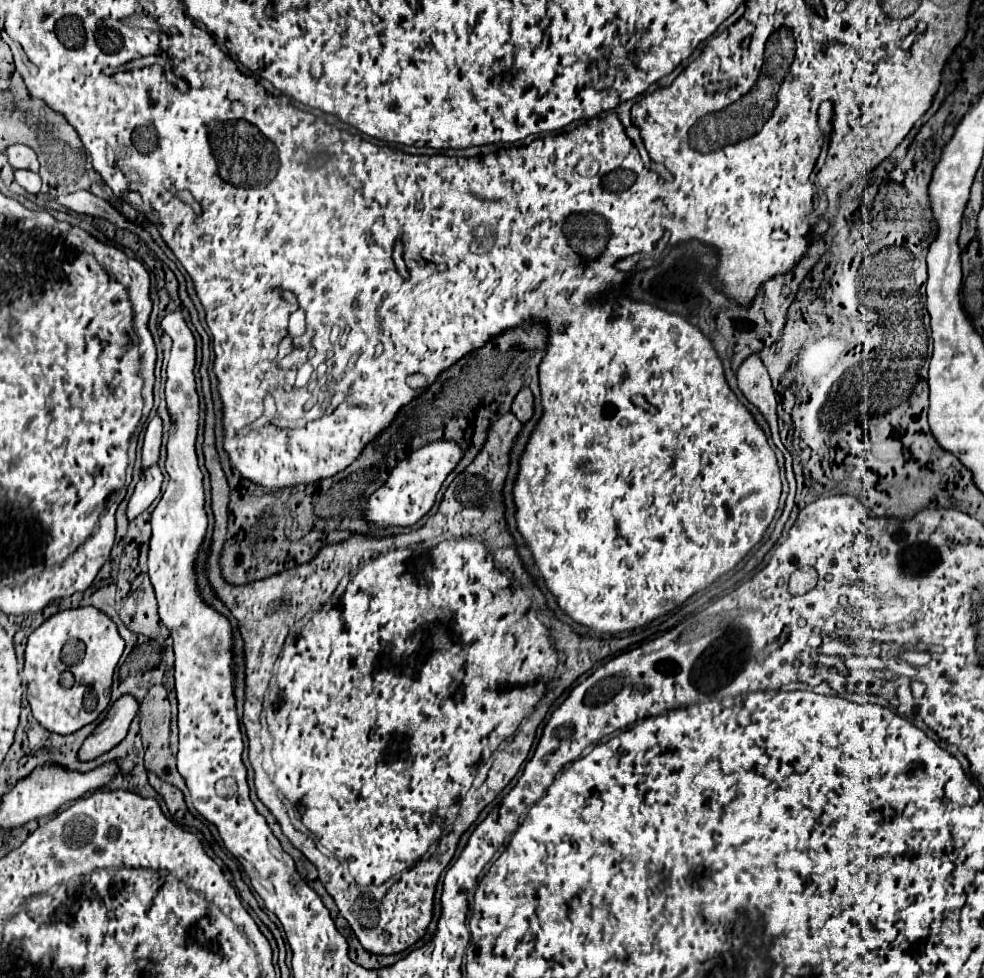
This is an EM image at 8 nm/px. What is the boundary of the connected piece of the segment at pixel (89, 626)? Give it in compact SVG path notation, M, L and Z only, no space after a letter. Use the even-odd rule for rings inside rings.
M93 606L63 610L45 620L29 636L25 650L27 702L35 720L45 730L61 736L95 722L109 706L113 672L123 654L123 644L115 622ZM65 670L75 676L75 684L69 690L59 686L59 676Z

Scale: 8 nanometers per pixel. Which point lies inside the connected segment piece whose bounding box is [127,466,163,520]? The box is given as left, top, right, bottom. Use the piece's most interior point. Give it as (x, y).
(148, 488)

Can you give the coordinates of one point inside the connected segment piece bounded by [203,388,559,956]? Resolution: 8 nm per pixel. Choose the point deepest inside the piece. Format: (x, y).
(368, 676)

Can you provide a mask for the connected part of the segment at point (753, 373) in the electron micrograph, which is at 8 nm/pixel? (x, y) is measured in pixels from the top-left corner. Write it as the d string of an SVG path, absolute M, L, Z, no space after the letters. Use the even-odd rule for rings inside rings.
M751 356L749 360L743 362L743 366L737 372L737 380L739 380L739 390L743 392L743 396L755 404L755 408L765 416L769 428L771 428L771 438L773 444L783 452L785 456L785 446L779 440L779 432L777 432L777 414L775 414L775 392L771 386L771 378L767 374L767 368L763 366L763 362L759 360L759 356Z

